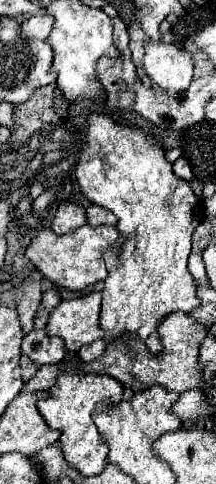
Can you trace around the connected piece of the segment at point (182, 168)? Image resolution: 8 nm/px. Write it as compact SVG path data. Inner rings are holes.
M180 157L180 159L174 163L174 171L176 171L178 177L182 177L182 179L186 179L186 181L192 179L192 169L190 169L190 163L188 163L186 157Z

